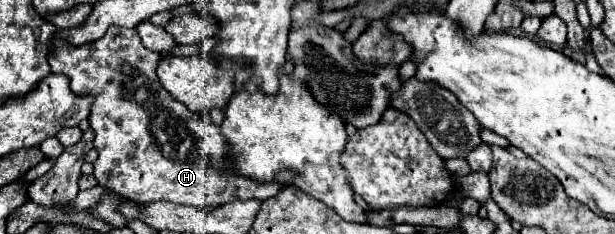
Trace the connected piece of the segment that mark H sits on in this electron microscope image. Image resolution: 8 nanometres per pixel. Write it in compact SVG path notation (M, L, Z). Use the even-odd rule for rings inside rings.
M110 26L106 30L106 34L94 42L86 42L82 46L72 46L70 42L66 42L64 38L58 38L54 40L54 46L50 48L50 54L48 54L48 62L52 66L52 72L60 72L64 76L70 78L70 88L74 94L78 96L92 96L94 102L92 102L92 112L90 112L90 126L92 130L96 132L96 138L94 138L94 148L98 152L98 160L94 162L94 178L98 180L98 186L110 190L110 192L116 192L116 194L122 194L130 200L138 200L138 202L144 202L144 200L168 200L168 202L176 202L176 204L190 204L190 206L198 206L198 208L204 208L204 210L212 210L214 206L222 206L222 204L228 204L228 202L234 202L234 200L250 200L250 198L258 198L258 200L266 200L274 194L278 194L280 188L285 186L278 186L278 184L260 184L260 182L254 182L250 178L242 178L238 176L232 166L226 162L226 152L228 152L228 146L226 142L222 140L220 136L220 128L216 124L212 124L208 120L206 114L200 114L200 112L192 112L188 110L182 102L174 100L164 88L162 84L158 82L158 76L154 74L154 66L158 64L158 58L160 54L154 52L154 50L148 50L142 46L138 34L134 34L134 30L130 28L122 28L122 26ZM160 106L160 130L152 130L152 120L154 120L154 114L152 114L152 108Z

